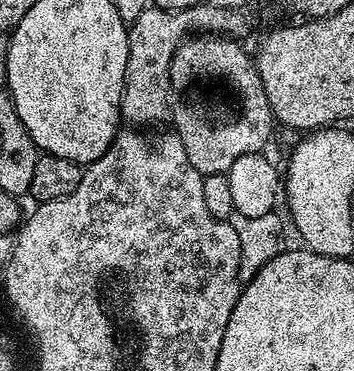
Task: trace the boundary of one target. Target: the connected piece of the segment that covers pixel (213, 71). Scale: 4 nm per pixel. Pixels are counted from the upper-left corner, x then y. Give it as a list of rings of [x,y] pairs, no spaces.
[[[196,34],[181,43],[172,59],[174,103],[170,108],[171,127],[182,138],[182,146],[186,146],[190,166],[203,177],[228,173],[242,154],[263,153],[274,129],[272,107],[266,98],[266,90],[262,90],[262,78],[255,59],[240,44],[243,43],[231,36]]]

